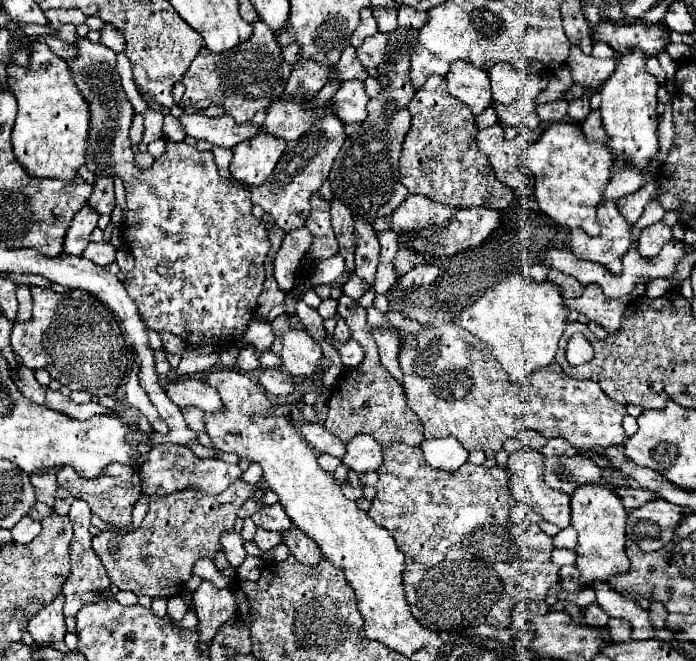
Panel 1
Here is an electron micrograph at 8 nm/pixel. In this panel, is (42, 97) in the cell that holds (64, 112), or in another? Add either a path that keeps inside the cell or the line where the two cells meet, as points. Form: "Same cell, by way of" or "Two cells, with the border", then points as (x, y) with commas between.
Same cell, by way of (64, 111)

